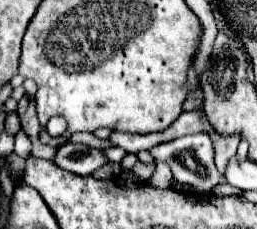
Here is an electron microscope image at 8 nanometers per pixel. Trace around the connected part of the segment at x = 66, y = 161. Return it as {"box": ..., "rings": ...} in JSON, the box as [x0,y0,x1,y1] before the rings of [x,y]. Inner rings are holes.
{"box":[54,145,106,175],"rings":[[[64,145],[62,149],[58,149],[54,163],[64,169],[64,171],[72,171],[76,175],[90,175],[94,173],[100,165],[106,163],[106,157],[98,151],[98,149],[90,149],[86,145]]]}

